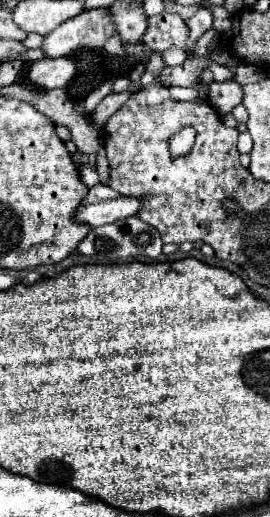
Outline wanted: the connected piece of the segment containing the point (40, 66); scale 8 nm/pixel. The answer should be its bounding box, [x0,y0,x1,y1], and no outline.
[27,57,77,89]

